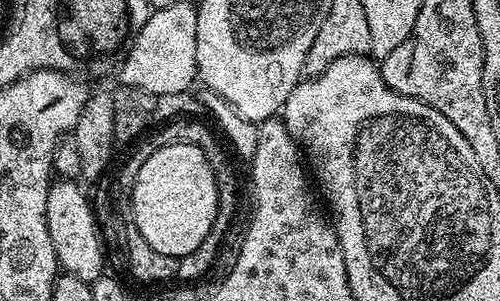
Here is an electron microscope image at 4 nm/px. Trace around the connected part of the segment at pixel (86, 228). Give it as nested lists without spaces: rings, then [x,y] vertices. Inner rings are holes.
[[[58,179],[51,184],[48,191],[48,235],[52,235],[52,247],[56,247],[61,272],[92,283],[104,273],[104,246],[91,198],[82,194],[81,187],[74,179]]]

